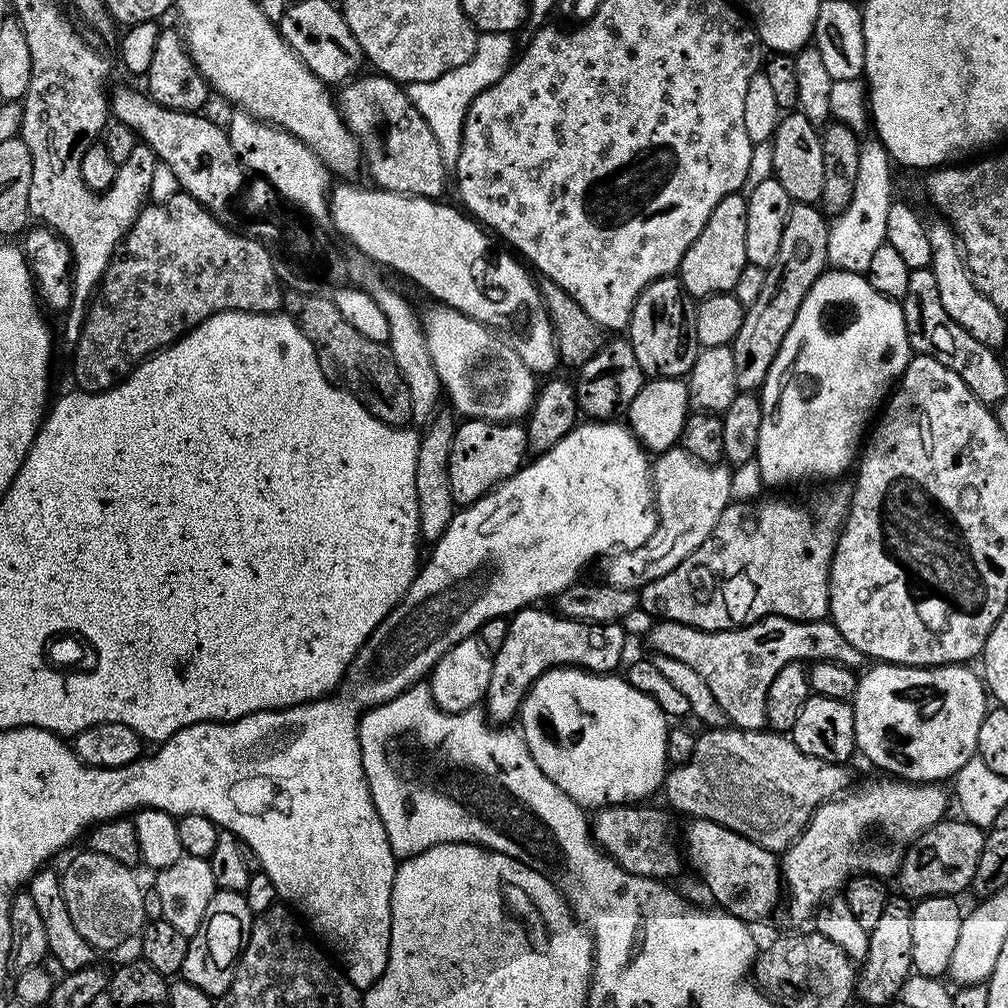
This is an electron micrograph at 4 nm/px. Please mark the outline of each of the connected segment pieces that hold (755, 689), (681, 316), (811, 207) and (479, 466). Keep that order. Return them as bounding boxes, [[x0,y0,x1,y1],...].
[[646,616,866,730],[626,275,701,378],[732,203,829,392],[450,419,528,505]]

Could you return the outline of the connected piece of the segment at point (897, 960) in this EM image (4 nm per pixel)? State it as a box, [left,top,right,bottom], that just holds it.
[855,895,914,1004]

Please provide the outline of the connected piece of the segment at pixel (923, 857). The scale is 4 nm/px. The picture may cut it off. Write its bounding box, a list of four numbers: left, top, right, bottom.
[898,818,985,900]

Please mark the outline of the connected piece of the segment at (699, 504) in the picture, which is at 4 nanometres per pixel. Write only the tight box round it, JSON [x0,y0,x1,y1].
[605,446,732,590]

